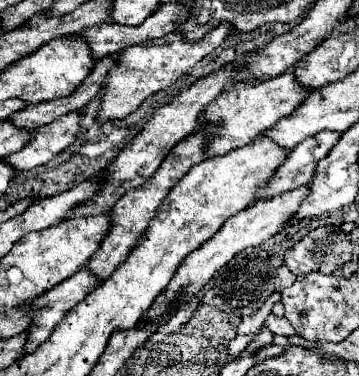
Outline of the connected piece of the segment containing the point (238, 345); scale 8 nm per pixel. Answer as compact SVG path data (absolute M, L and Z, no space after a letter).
M249 333L249 335L237 335L233 341L229 341L229 355L237 357L245 351L245 347L257 337L257 333Z

